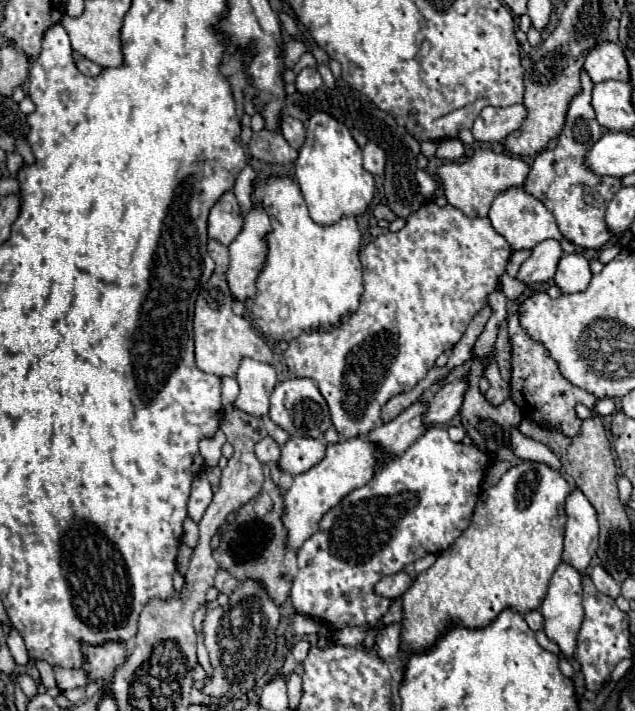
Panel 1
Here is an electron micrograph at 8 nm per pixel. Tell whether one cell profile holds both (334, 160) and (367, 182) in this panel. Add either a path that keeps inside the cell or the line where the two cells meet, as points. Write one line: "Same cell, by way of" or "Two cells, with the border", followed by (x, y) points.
Same cell, by way of (356, 184), (370, 185)

